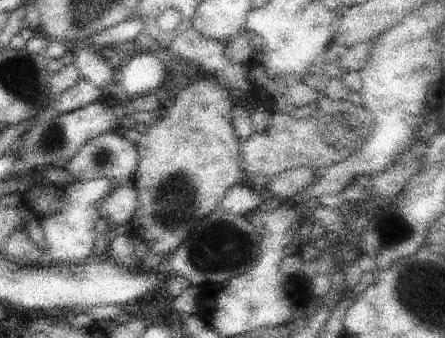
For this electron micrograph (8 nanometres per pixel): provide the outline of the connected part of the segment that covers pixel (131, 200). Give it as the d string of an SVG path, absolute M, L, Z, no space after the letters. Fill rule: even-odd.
M132 181L120 183L106 197L102 206L102 213L111 226L129 224L136 210L138 210L138 192Z

